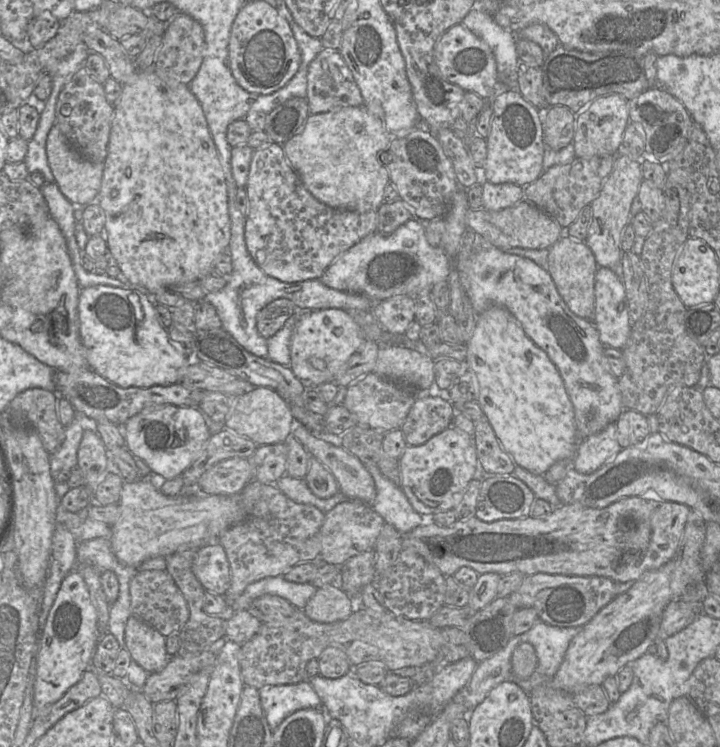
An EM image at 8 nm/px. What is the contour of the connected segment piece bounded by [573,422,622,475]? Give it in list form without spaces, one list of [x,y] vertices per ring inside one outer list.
[[[614,422],[608,424],[599,433],[580,439],[573,460],[573,469],[587,475],[613,461],[622,449],[616,434]]]

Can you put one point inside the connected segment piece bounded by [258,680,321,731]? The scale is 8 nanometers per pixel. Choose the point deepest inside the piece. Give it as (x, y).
(277, 701)

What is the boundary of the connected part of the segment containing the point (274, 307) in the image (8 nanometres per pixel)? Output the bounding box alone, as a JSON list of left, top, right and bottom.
[257,298,297,339]

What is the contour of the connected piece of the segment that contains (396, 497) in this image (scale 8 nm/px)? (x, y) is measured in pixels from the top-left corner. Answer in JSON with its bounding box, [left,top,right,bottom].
[364,466,432,535]

